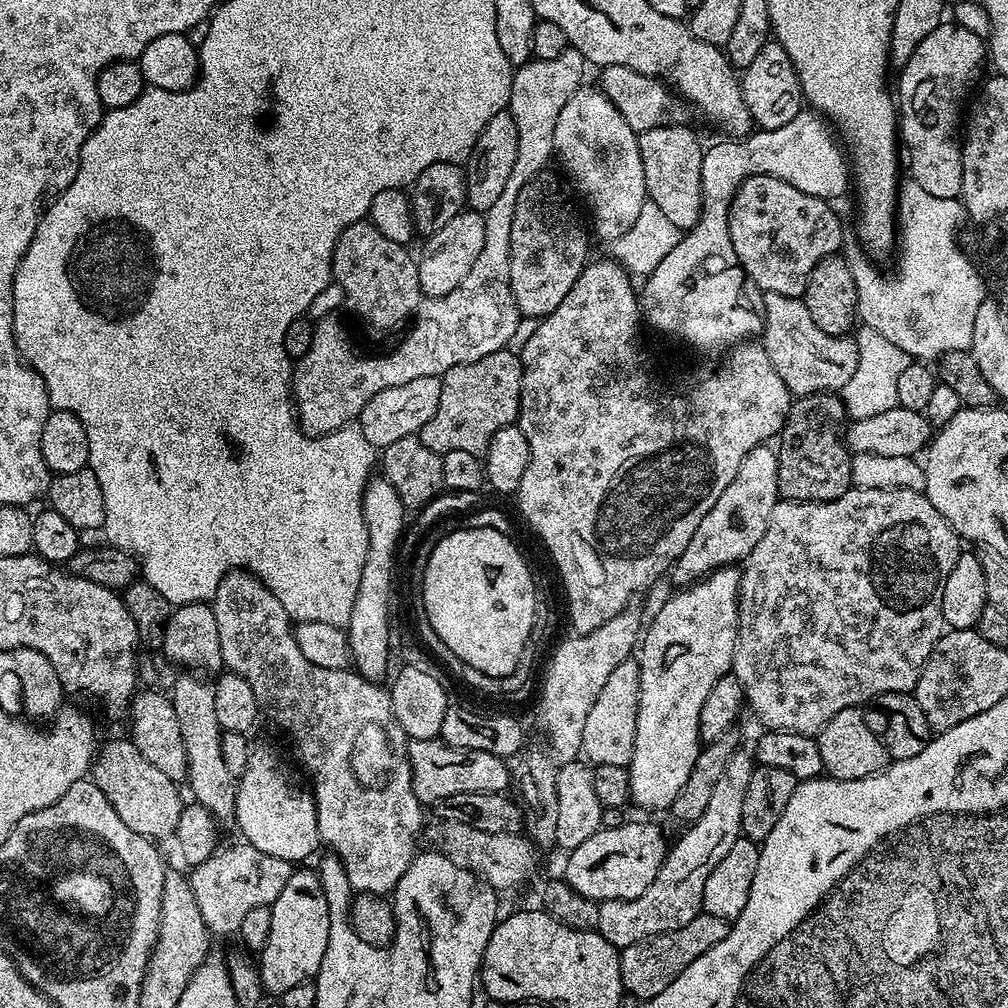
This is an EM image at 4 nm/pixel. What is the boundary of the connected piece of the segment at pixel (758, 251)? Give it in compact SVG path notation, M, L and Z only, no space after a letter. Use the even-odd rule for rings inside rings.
M778 176L746 178L736 191L732 208L728 211L730 242L734 242L734 254L738 254L738 262L744 267L745 277L751 283L753 280L760 287L757 289L761 293L803 297L814 266L818 266L818 262L822 262L827 256L837 255L845 243L844 224L832 208L835 207L829 201L814 198L814 194L802 194L802 190L794 190L790 182L782 182Z

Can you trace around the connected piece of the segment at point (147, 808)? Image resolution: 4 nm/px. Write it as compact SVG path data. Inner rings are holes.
M131 739L114 740L105 747L103 745L93 761L90 776L132 832L151 840L169 839L175 833L184 805L178 792L179 785L166 777L162 770L155 769Z

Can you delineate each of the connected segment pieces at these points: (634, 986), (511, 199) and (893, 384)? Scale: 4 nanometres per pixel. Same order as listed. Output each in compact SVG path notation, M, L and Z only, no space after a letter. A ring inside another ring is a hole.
M701 911L699 916L686 922L686 926L678 930L664 932L661 936L653 936L650 940L626 946L620 953L620 969L625 993L629 997L637 996L637 1001L640 1002L662 994L662 990L666 990L666 986L670 986L670 982L674 982L674 978L678 978L678 974L682 974L682 970L686 970L686 966L694 962L694 958L718 946L718 942L726 938L729 927L729 921L714 918Z
M569 47L558 58L535 58L527 64L519 65L512 74L512 89L508 99L507 111L512 113L514 126L518 126L518 158L514 158L514 170L510 170L510 179L502 195L496 199L494 206L483 213L486 222L486 242L482 242L482 254L474 258L474 266L470 266L470 274L450 290L445 296L429 296L421 299L420 307L411 321L412 329L408 337L393 352L385 356L362 356L352 347L350 338L340 322L340 316L332 313L315 321L314 342L303 357L295 363L293 376L304 376L304 384L312 388L312 392L304 392L304 400L308 400L308 417L313 417L312 432L320 432L323 436L332 435L340 428L351 425L359 419L360 412L378 394L378 390L390 390L390 386L402 386L402 382L414 382L414 378L423 376L443 376L450 366L458 366L466 362L478 362L478 358L486 358L486 354L494 354L500 348L507 348L514 330L518 330L521 322L520 311L514 302L514 294L510 290L510 225L514 222L514 206L518 202L518 194L522 194L522 186L549 167L548 159L553 159L554 126L558 126L558 114L562 114L562 106L570 102L570 98L585 83L584 55L577 48Z
M857 327L854 339L858 346L858 370L854 370L850 382L846 382L842 389L845 411L852 420L874 418L874 414L886 414L886 410L898 407L898 378L901 377L902 370L906 370L910 358L906 350L898 350L894 342L890 342L873 328Z

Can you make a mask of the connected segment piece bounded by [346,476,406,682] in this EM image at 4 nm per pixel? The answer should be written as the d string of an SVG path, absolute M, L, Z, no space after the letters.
M382 476L373 477L363 494L363 518L366 522L368 548L364 551L364 560L360 560L358 594L347 624L349 655L355 668L365 680L379 681L388 666L388 654L392 639L390 630L390 596L394 578L392 568L402 530L406 509L398 492Z

